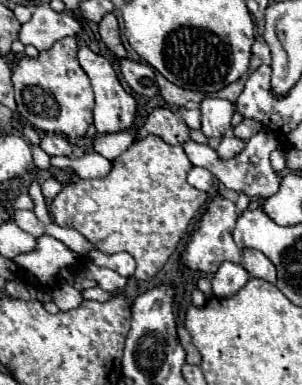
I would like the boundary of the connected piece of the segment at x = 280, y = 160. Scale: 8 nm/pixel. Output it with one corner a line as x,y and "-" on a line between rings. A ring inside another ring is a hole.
276,149
276,151
272,151
270,161
272,161
274,171
284,171
284,169
286,169
286,149

